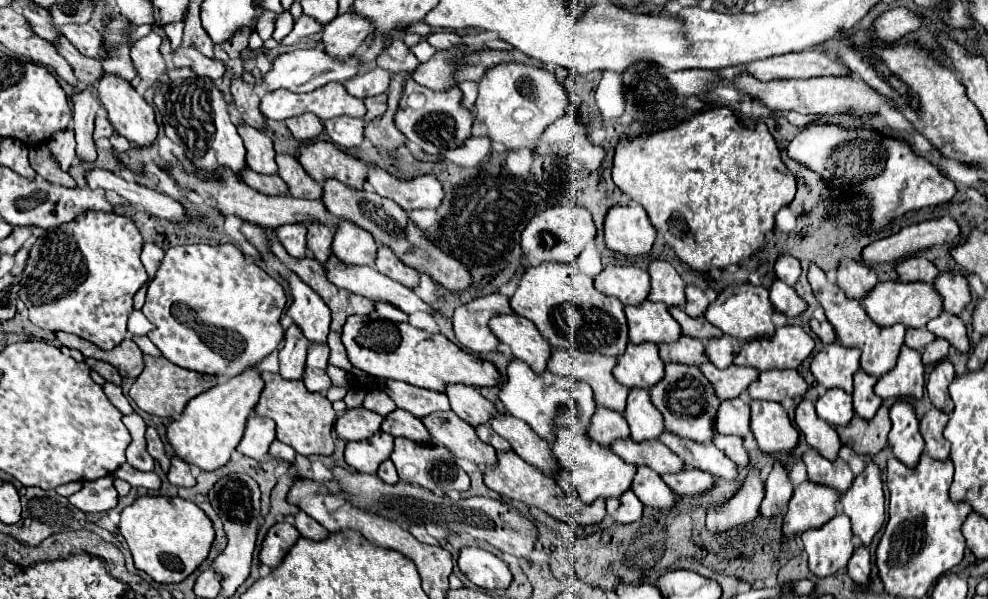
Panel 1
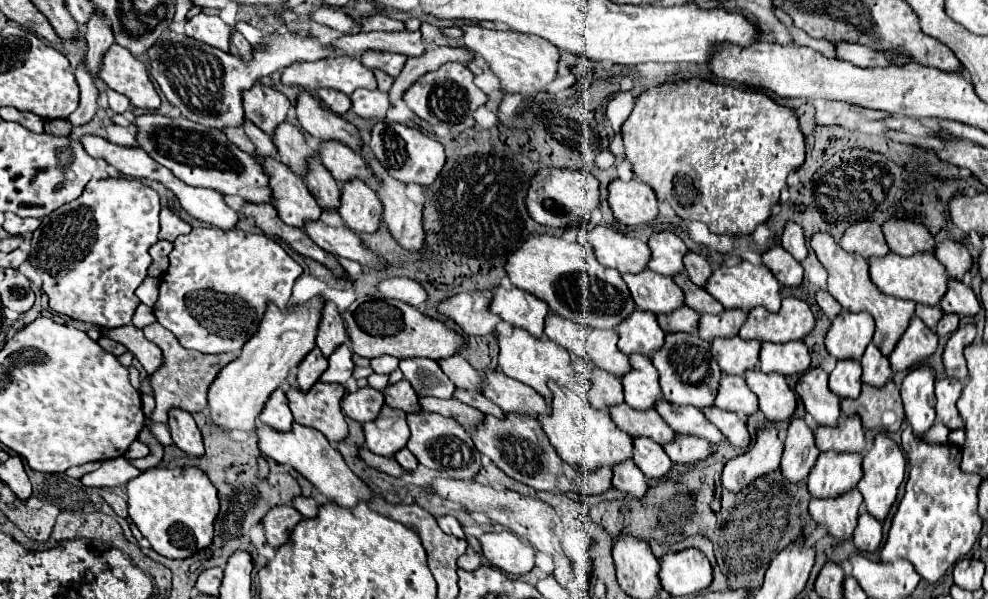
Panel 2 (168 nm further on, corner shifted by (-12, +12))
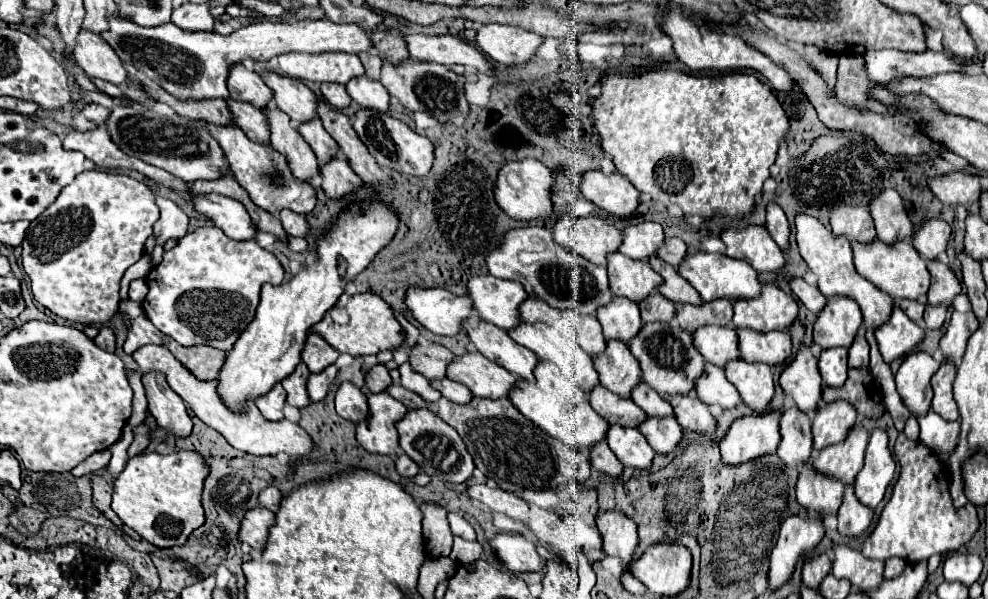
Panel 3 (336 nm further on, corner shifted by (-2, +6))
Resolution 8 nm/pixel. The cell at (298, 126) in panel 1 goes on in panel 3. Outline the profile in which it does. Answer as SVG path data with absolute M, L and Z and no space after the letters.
M322 84L320 94L334 110L344 110L350 106L350 98L346 96L346 88L340 84Z

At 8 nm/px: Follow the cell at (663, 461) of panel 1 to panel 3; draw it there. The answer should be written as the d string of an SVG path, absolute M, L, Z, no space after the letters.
M598 386L594 394L590 394L590 404L608 424L638 428L642 422L648 420L646 412L642 412L642 408L638 408L632 400L622 400L620 396L606 392L606 388L602 386Z

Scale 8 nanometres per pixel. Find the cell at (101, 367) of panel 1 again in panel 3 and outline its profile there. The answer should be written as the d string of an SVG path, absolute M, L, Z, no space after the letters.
M102 328L94 338L94 344L106 352L114 352L114 334L110 328Z

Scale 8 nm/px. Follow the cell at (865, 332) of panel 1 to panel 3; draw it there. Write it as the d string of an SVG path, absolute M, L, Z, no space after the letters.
M796 216L796 242L798 242L798 248L800 248L800 254L802 254L804 262L808 264L808 268L818 278L818 290L826 298L846 296L846 298L852 298L860 306L862 316L864 316L864 326L866 326L866 340L870 344L870 372L872 372L874 380L894 380L894 376L890 372L890 366L884 364L884 360L878 352L876 338L874 338L876 328L880 328L882 324L886 324L890 320L892 310L894 310L894 300L856 272L854 262L852 262L850 242L844 236L834 238L830 228L826 228L822 222L818 222L810 216Z

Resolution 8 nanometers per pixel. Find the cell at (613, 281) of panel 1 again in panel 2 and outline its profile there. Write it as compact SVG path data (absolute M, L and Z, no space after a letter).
M598 224L594 228L590 226L574 226L580 238L584 238L592 248L598 258L598 262L606 268L614 268L618 272L642 272L648 266L650 260L650 250L648 244L630 238L612 226Z

